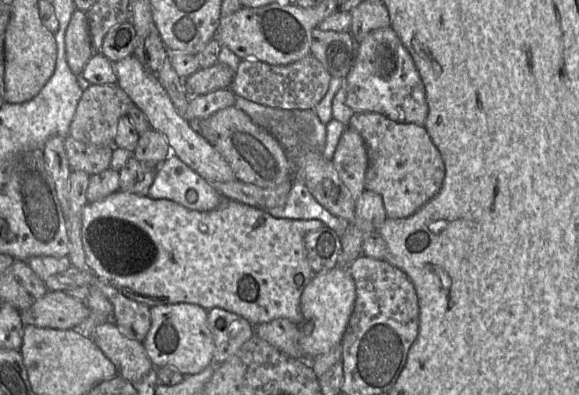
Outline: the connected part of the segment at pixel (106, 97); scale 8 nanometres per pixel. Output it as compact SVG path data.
M117 84L90 85L78 102L74 117L69 128L69 135L88 145L114 146L117 134L118 121L127 116L129 109L135 106L128 94Z

